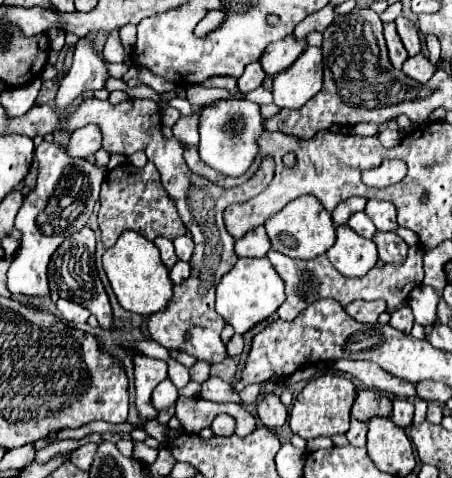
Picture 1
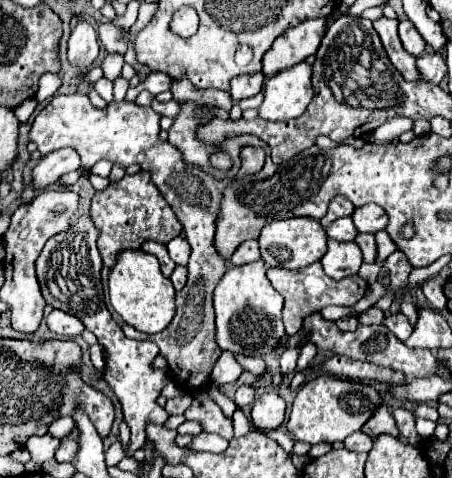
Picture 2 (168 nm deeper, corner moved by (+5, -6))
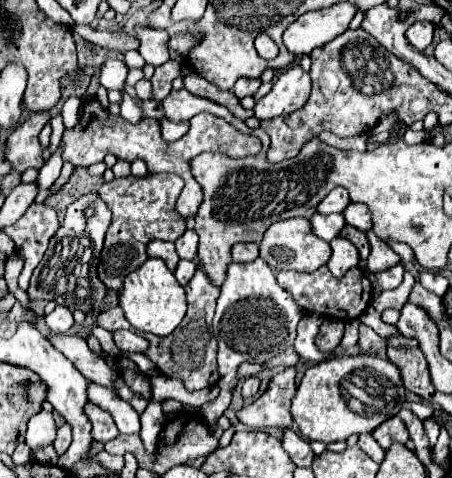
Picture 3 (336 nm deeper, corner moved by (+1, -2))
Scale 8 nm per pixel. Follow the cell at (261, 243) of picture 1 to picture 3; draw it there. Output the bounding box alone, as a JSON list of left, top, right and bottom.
[231,243,259,263]

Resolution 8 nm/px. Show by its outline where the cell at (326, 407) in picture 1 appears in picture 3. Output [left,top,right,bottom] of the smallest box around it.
[291,355,405,441]

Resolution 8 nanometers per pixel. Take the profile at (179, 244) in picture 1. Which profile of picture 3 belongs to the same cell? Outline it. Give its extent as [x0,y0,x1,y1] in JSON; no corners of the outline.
[175,229,199,259]

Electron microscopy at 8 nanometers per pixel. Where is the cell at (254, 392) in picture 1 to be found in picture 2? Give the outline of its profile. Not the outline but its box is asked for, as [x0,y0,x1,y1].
[235,385,253,409]

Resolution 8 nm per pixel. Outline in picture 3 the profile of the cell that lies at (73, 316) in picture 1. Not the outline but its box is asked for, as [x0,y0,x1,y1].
[45,305,73,333]

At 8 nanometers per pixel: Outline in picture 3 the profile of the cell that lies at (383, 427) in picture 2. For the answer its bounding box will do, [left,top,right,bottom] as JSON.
[373,417,409,451]

